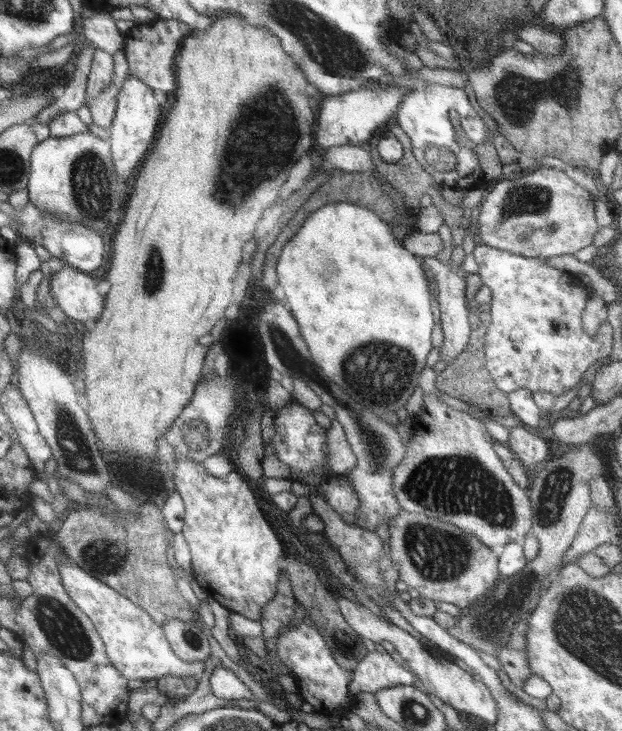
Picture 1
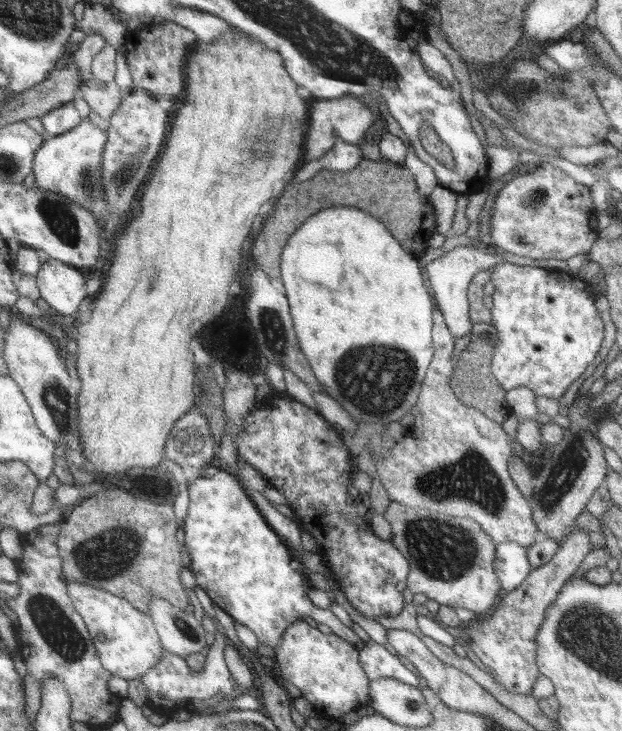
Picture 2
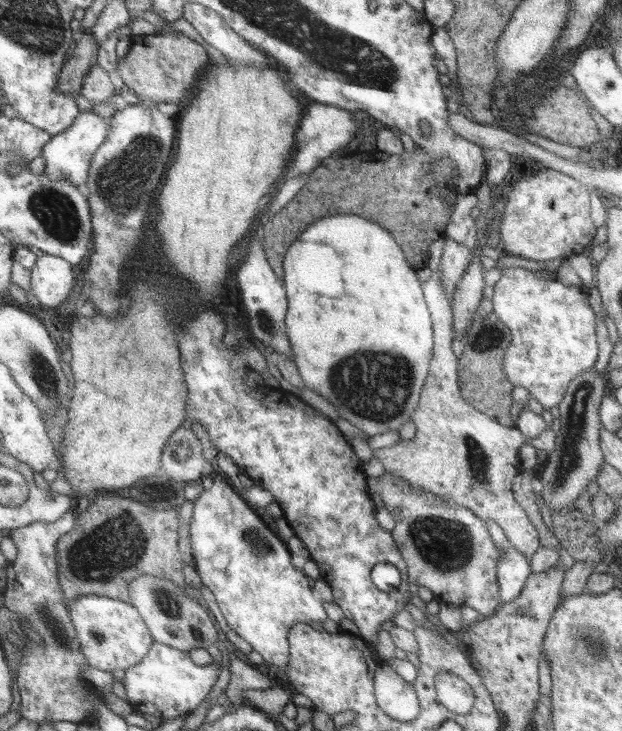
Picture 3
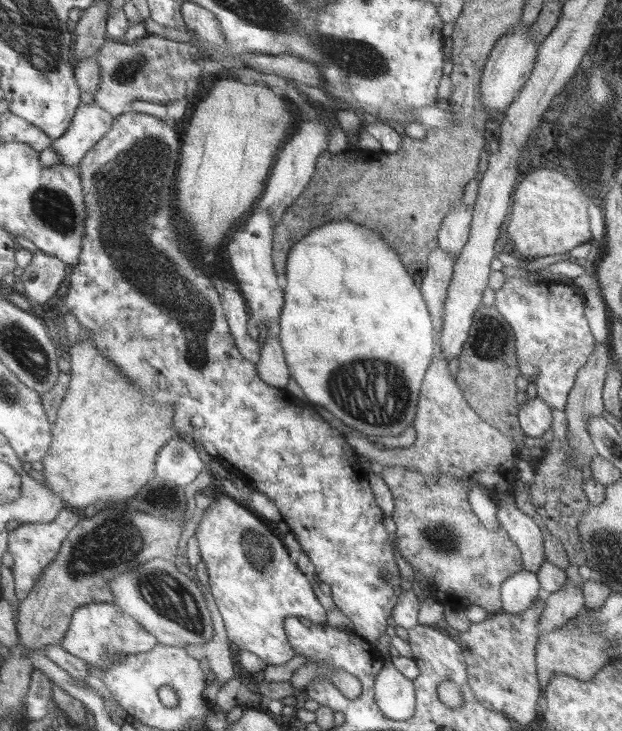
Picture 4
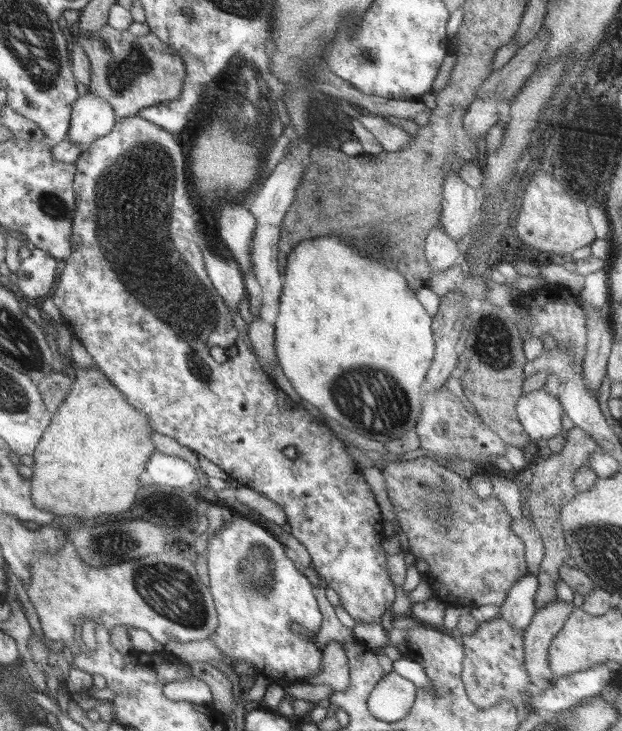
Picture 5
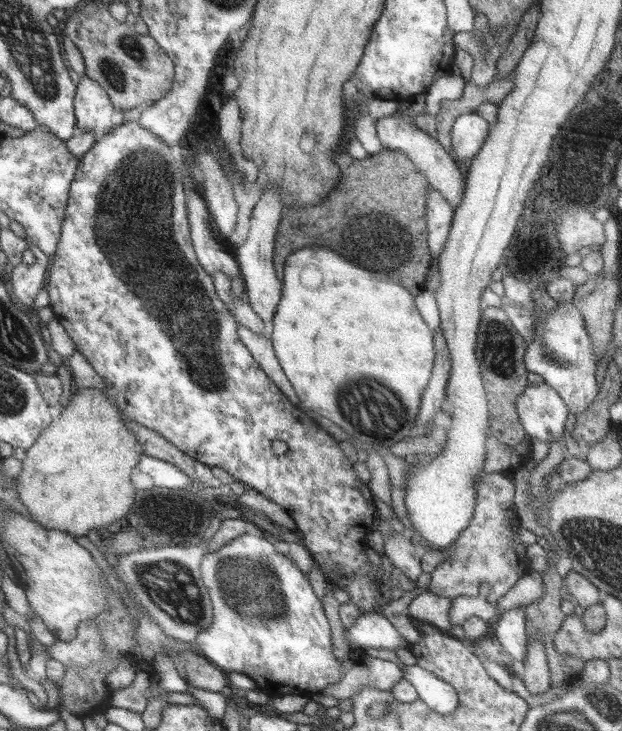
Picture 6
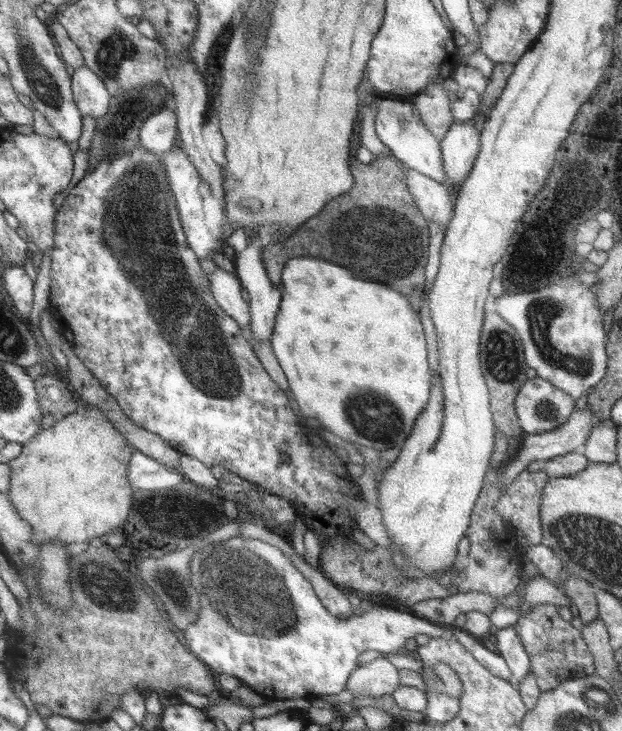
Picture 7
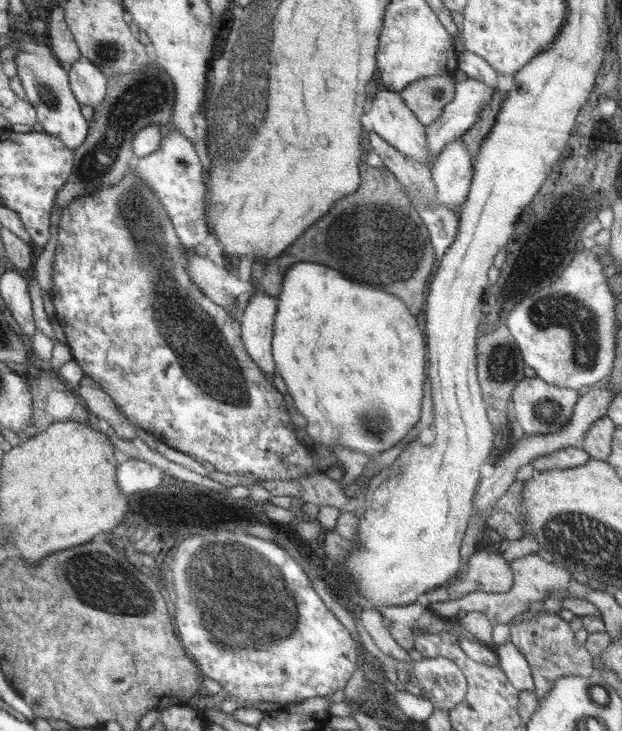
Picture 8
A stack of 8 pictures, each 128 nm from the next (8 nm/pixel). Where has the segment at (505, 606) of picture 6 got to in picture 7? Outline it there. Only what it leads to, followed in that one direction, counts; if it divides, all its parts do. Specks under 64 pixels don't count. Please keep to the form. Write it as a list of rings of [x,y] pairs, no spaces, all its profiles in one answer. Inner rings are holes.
[[[538,575],[530,579],[520,590],[521,602],[524,604],[541,605],[572,605],[571,599],[562,594],[556,585]]]

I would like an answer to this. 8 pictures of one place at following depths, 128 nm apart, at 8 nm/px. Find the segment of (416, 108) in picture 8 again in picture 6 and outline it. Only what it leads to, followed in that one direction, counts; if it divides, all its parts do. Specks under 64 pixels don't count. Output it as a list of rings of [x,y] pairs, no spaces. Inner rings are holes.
[[[513,72],[503,77],[496,77],[484,87],[471,81],[463,88],[462,96],[458,100],[442,100],[439,113],[436,115],[438,142],[458,164],[458,156],[453,149],[451,126],[455,118],[461,114],[476,112],[480,104],[491,102],[498,106],[503,98],[515,87]]]

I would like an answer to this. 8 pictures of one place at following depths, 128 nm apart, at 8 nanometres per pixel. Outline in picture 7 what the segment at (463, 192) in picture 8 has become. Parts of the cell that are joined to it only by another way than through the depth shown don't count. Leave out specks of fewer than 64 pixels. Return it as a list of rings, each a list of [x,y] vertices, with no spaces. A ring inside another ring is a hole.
[[[474,119],[452,122],[440,142],[447,184],[453,192],[468,176],[480,152],[481,127]]]

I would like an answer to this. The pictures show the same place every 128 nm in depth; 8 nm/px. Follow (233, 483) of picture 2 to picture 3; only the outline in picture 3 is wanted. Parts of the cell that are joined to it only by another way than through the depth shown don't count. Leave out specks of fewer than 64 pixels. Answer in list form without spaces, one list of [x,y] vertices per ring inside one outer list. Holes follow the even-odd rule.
[[[216,475],[213,481],[206,481],[203,491],[193,503],[194,510],[189,522],[190,546],[201,584],[210,588],[232,630],[244,638],[253,650],[259,652],[266,662],[285,667],[290,660],[288,641],[290,627],[296,623],[310,625],[312,622],[323,623],[324,620],[328,620],[320,598],[316,598],[312,592],[312,584],[315,580],[308,578],[307,575],[304,576],[298,568],[292,566],[290,550],[262,522],[264,514],[241,495],[239,496],[233,484],[221,475]]]

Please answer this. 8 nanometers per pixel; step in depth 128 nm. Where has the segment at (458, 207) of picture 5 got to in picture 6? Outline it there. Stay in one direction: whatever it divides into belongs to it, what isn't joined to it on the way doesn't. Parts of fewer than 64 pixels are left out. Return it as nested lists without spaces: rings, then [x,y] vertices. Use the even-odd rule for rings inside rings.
[[[400,101],[399,108],[392,115],[378,117],[376,119],[376,130],[380,142],[384,148],[391,151],[406,153],[414,161],[414,165],[425,173],[431,186],[436,189],[455,209],[465,196],[465,174],[463,167],[459,166],[456,161],[447,152],[438,140],[418,128],[413,124],[414,114],[411,112],[410,105]],[[398,110],[409,110],[407,115],[398,115]]]

